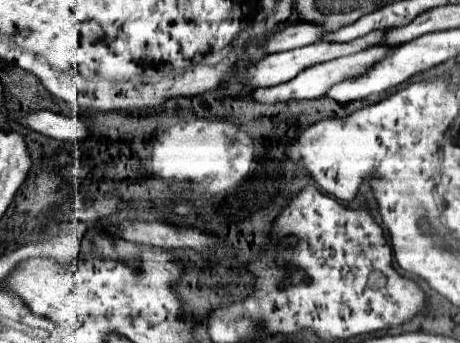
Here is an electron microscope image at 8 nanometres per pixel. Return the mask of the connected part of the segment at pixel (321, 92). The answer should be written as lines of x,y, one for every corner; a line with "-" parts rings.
375,46
375,48
367,48
359,54
351,54
351,56
343,56
343,58
335,58
329,62
321,62
315,64
303,72
299,72
293,80
279,84
279,86
271,86
271,88
259,88
255,90
251,96
257,102
279,102
279,100
305,100
305,98
321,98
327,94
327,90
335,84
341,82
343,78
351,78
351,74
359,74
359,70
367,70
367,66
371,66
371,62
379,62
379,58
383,58
383,54
387,54
387,50
393,50
393,46

